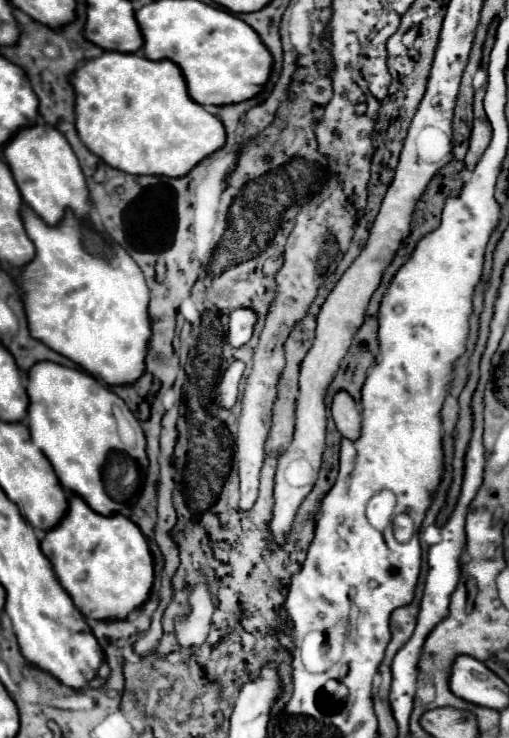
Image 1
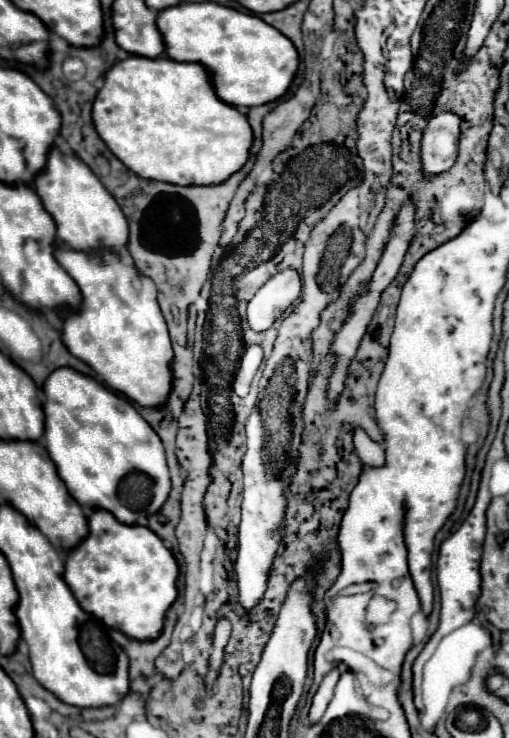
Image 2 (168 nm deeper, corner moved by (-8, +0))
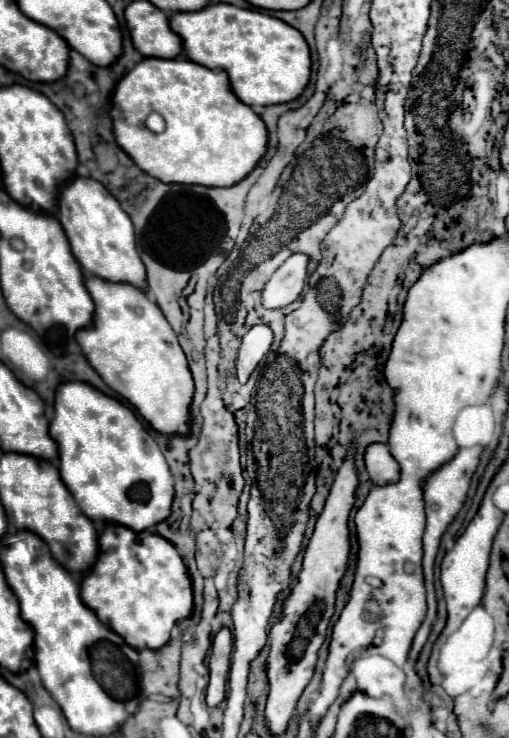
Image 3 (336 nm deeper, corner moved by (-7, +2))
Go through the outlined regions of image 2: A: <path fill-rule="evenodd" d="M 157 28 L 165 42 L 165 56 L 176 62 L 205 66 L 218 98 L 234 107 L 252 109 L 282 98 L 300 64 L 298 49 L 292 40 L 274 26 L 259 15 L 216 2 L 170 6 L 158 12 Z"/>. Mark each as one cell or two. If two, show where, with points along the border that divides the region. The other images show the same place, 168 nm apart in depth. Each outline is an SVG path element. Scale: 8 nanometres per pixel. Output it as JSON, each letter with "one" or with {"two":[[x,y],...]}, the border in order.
{"A":"one"}

